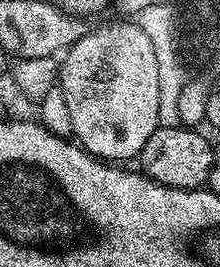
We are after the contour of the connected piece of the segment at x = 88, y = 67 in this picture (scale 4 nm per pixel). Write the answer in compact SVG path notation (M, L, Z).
M122 21L126 22L110 22L107 26L100 27L99 30L91 29L80 40L76 40L69 50L65 51L58 72L58 82L64 92L64 100L68 104L68 109L72 111L73 137L83 150L87 150L94 157L103 159L110 164L125 163L127 161L125 158L137 159L138 153L144 148L144 144L148 144L148 136L152 136L152 132L158 129L158 117L160 116L160 72L156 68L156 51L152 48L152 40L148 40L148 35L138 27L137 21Z

